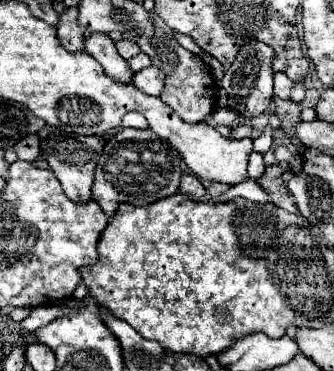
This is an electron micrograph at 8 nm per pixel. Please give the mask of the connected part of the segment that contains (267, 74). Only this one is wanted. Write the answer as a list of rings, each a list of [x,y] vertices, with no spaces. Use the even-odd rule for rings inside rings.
[[[251,39],[241,47],[237,59],[225,69],[225,75],[219,81],[221,89],[227,91],[225,95],[231,107],[241,111],[243,115],[259,115],[269,107],[273,97],[273,73],[275,73],[273,61],[275,61],[275,51],[261,41]]]

